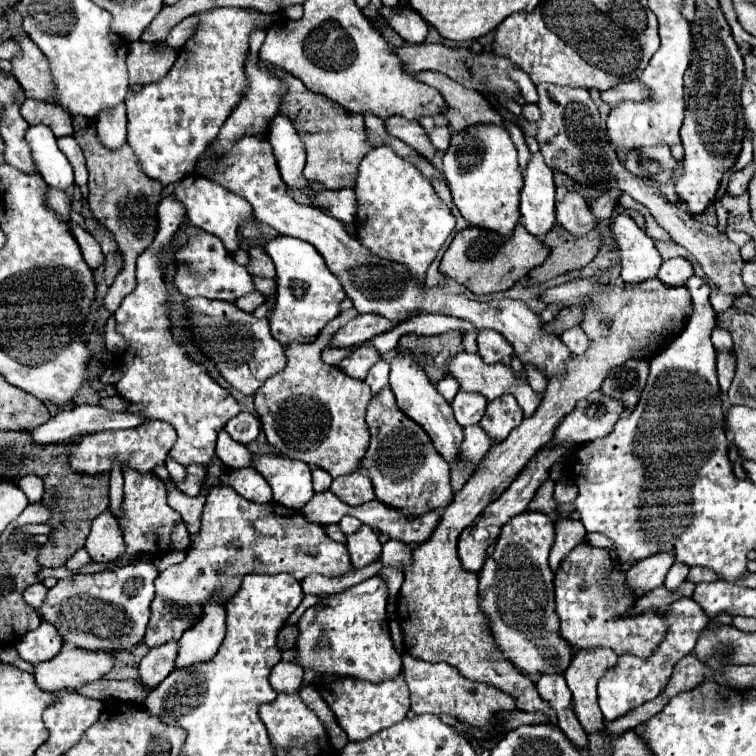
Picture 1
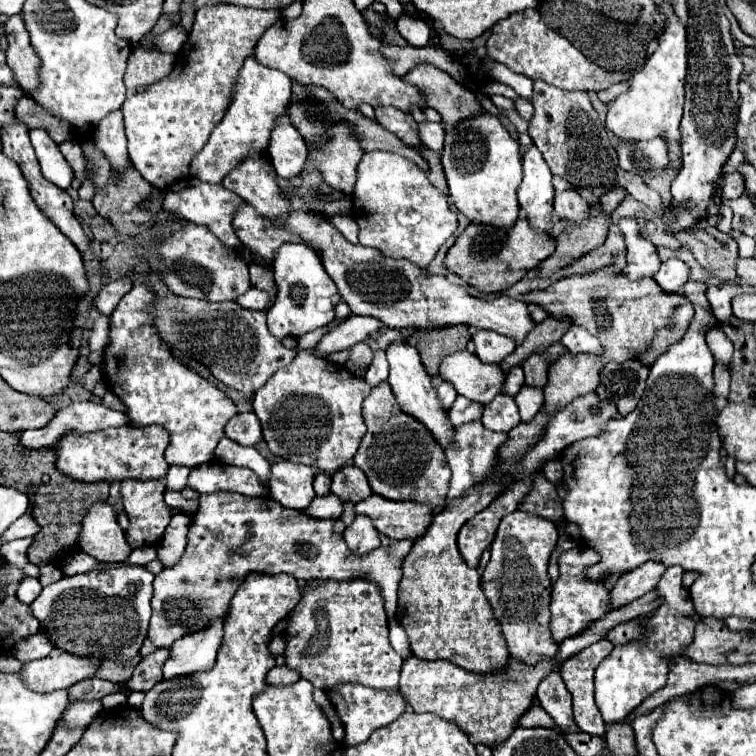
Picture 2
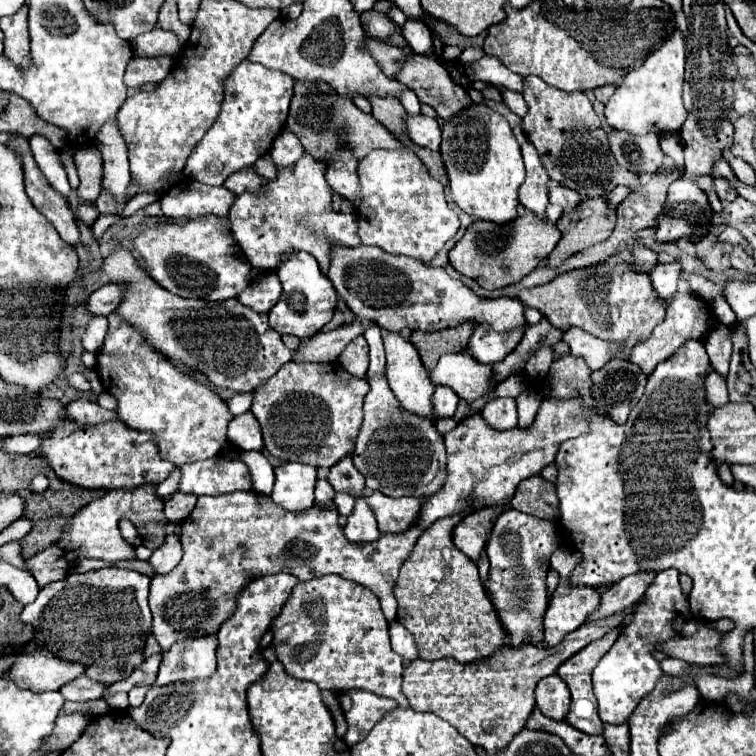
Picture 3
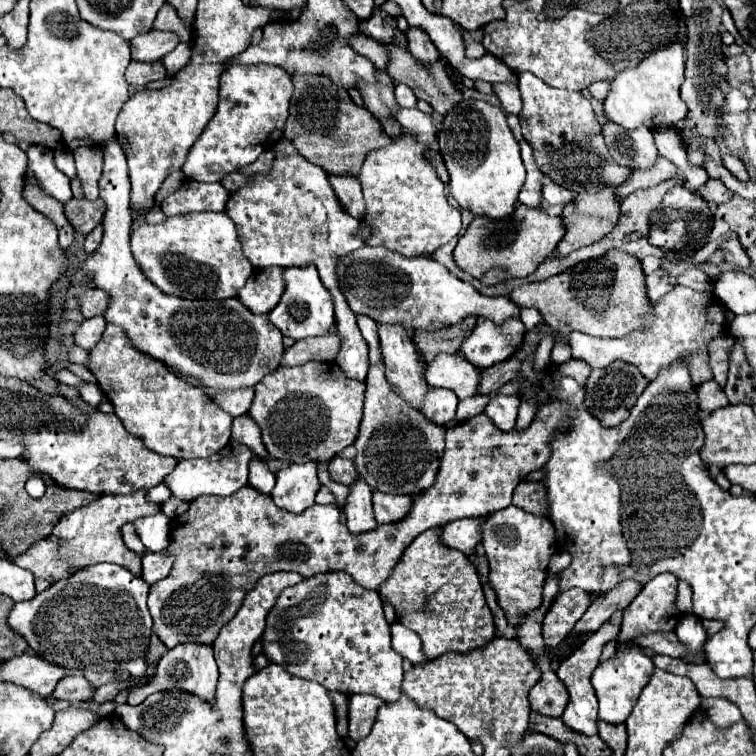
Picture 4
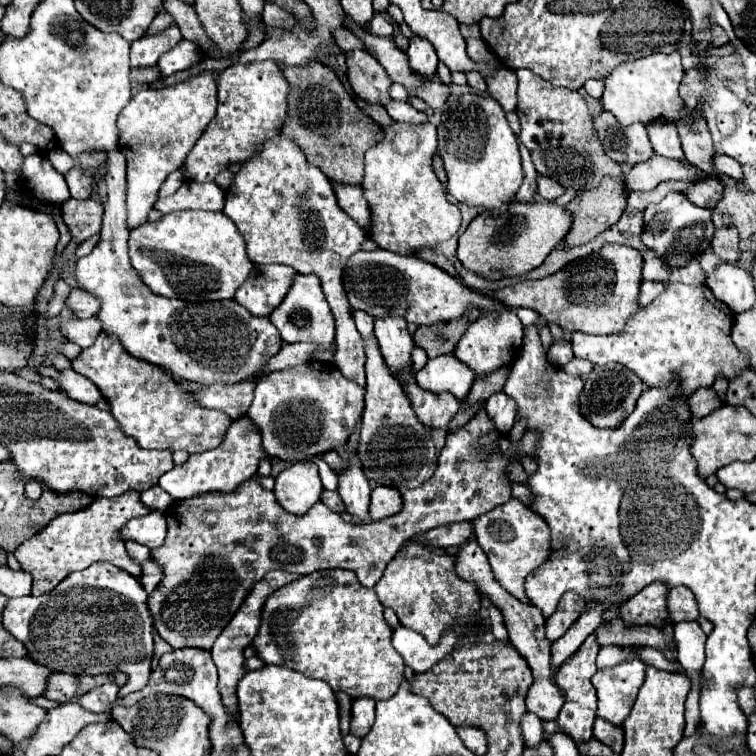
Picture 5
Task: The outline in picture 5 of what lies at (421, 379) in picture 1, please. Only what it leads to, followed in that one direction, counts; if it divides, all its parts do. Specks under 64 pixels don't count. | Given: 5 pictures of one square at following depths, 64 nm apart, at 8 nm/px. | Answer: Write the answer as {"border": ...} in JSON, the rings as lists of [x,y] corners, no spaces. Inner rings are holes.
{"border":[[[400,318],[376,320],[374,332],[390,374],[402,386],[410,384],[414,380],[414,368],[412,368],[414,342],[406,330],[406,320]]]}

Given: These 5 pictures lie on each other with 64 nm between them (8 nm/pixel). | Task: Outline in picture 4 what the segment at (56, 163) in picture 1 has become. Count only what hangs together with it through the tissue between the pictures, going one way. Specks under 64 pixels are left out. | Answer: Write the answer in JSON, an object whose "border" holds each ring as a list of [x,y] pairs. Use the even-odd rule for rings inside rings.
{"border":[[[32,144],[28,148],[28,170],[40,180],[40,186],[44,192],[54,196],[60,202],[68,202],[72,198],[84,198],[80,180],[72,180],[72,190],[70,190],[70,180],[64,172],[60,172],[54,164],[54,152],[42,144]]]}

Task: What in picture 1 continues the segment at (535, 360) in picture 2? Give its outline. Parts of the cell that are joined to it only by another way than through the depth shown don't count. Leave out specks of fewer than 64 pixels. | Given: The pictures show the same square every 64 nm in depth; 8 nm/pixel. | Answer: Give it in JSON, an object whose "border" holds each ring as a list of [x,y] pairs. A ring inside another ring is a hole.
{"border":[[[526,366],[526,372],[528,372],[528,384],[532,384],[534,392],[538,392],[542,396],[546,392],[546,384],[548,384],[546,376],[540,370],[536,370],[534,366]]]}

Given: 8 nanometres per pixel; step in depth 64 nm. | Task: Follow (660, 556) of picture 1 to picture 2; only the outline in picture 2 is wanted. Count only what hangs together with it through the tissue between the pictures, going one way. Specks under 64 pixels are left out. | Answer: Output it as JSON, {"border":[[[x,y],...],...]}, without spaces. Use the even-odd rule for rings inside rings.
{"border":[[[644,562],[638,568],[622,574],[612,590],[612,608],[630,604],[632,600],[644,596],[646,592],[654,590],[660,582],[660,576],[666,572],[666,566],[662,562]]]}

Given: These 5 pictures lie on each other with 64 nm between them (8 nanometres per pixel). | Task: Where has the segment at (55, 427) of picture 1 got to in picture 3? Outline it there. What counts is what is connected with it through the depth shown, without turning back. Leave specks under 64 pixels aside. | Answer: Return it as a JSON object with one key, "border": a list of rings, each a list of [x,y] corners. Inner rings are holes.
{"border":[[[90,400],[70,402],[66,406],[66,416],[82,426],[96,426],[96,424],[118,420],[118,414],[114,410],[106,410],[98,402],[90,402]],[[22,434],[22,436],[12,436],[4,438],[4,450],[12,454],[30,454],[40,448],[40,434]]]}

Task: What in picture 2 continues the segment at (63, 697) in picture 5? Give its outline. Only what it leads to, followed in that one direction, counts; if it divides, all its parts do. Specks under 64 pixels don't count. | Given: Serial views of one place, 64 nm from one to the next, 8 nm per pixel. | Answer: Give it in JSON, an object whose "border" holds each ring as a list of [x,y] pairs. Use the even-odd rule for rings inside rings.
{"border":[[[88,678],[88,680],[82,680],[80,684],[74,684],[72,688],[68,688],[70,700],[100,700],[114,692],[126,692],[124,684],[114,684],[114,682],[108,682],[102,678]]]}

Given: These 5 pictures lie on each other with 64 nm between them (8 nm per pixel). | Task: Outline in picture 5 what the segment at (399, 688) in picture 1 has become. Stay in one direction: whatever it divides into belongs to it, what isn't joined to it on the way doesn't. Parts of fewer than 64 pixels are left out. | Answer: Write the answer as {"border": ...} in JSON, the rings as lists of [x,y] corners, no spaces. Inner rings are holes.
{"border":[[[356,698],[352,702],[352,724],[350,724],[350,734],[364,738],[372,724],[374,724],[374,706],[376,700],[370,698]]]}

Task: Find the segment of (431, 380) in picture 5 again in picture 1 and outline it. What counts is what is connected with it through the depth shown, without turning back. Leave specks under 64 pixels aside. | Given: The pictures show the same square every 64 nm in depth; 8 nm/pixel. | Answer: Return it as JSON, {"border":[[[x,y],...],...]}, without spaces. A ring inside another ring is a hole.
{"border":[[[460,352],[460,356],[454,356],[448,364],[450,368],[450,374],[456,376],[456,380],[460,382],[460,390],[464,392],[478,392],[482,396],[486,396],[486,400],[492,400],[492,398],[498,398],[502,394],[512,394],[516,396],[518,404],[523,411],[523,416],[530,416],[532,412],[536,412],[538,404],[540,404],[540,398],[536,396],[536,392],[530,388],[528,380],[526,380],[526,370],[522,368],[520,374],[516,374],[510,366],[498,362],[498,364],[486,364],[480,354],[468,354],[468,352]]]}

